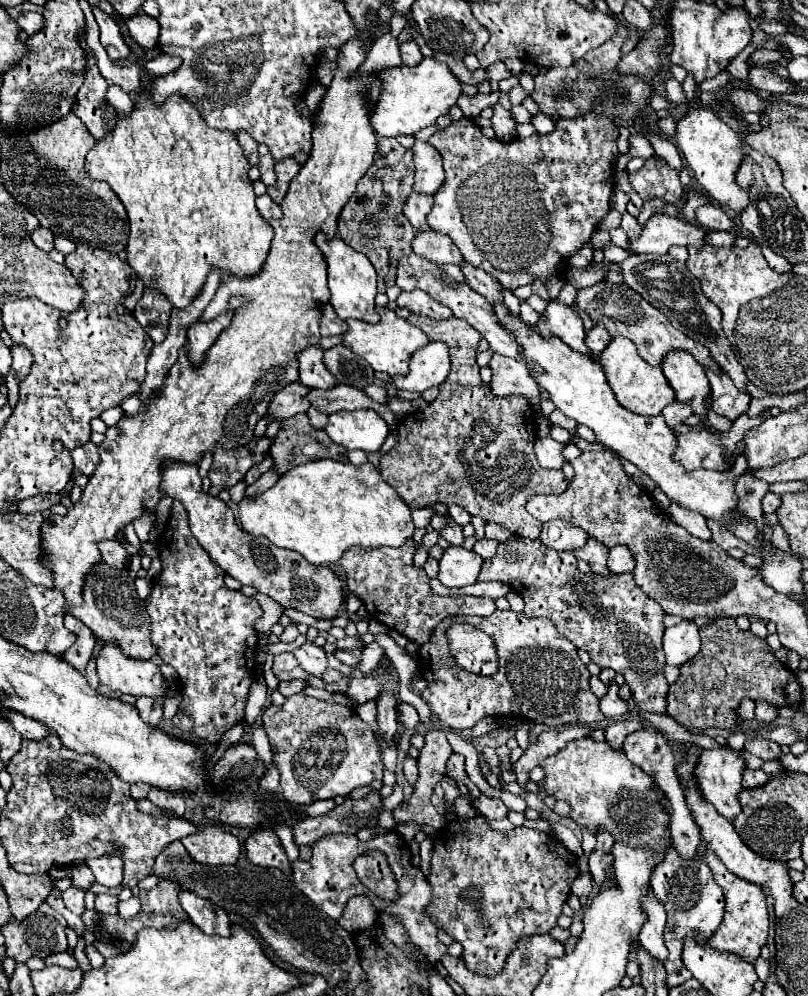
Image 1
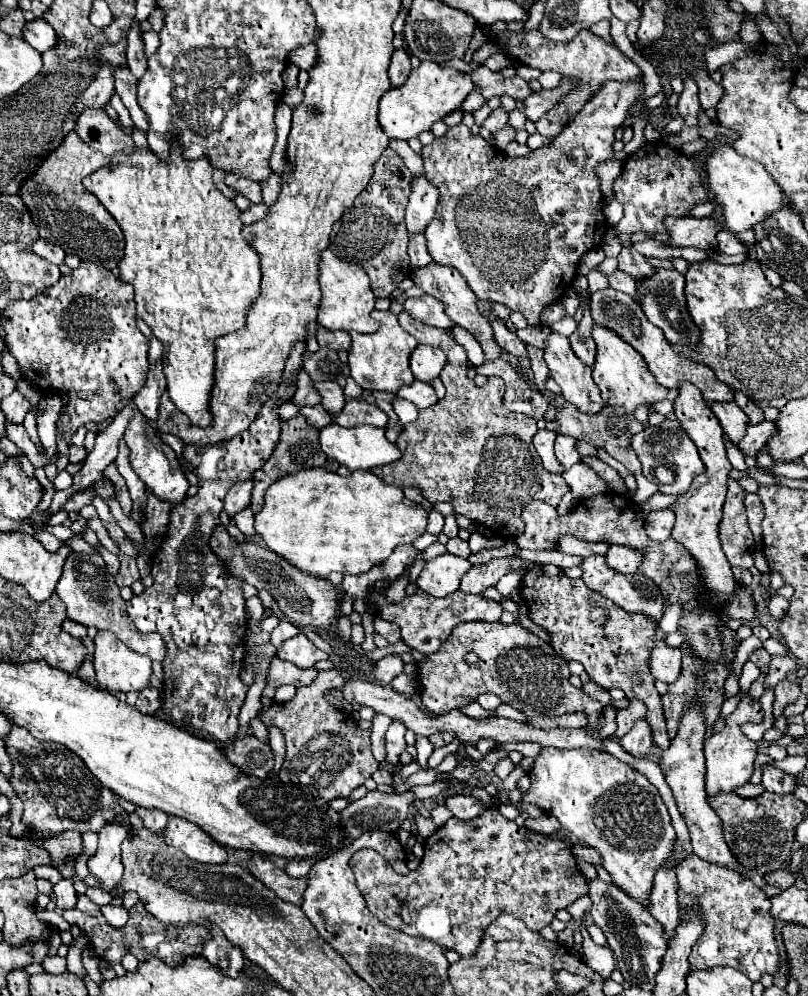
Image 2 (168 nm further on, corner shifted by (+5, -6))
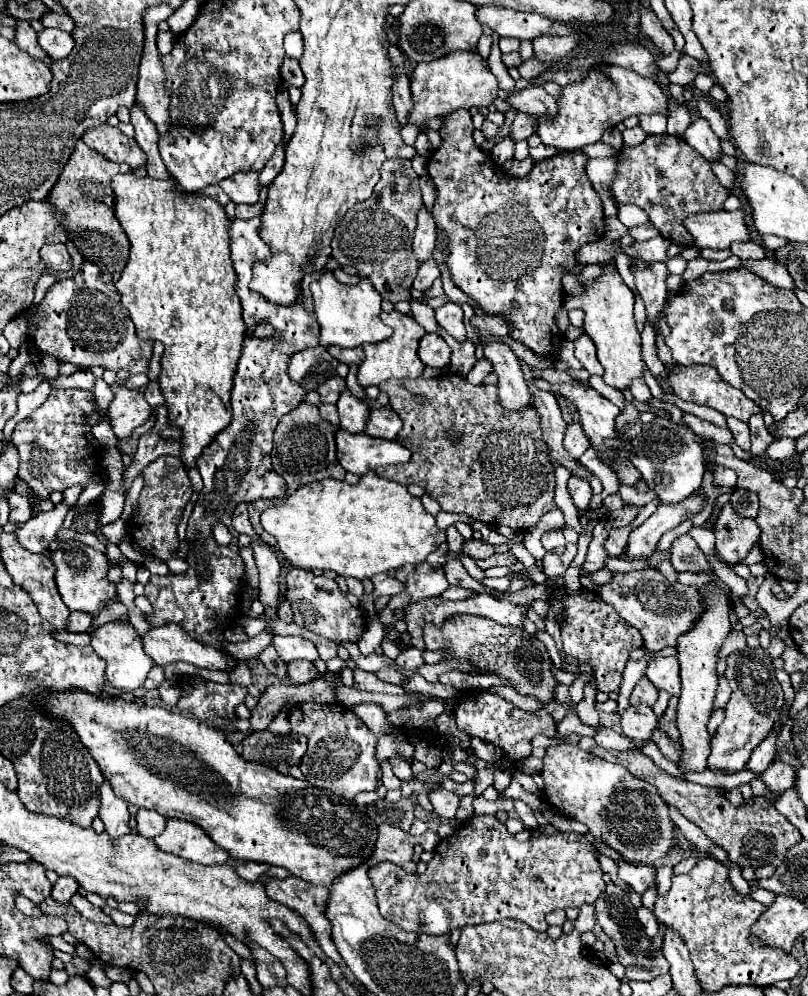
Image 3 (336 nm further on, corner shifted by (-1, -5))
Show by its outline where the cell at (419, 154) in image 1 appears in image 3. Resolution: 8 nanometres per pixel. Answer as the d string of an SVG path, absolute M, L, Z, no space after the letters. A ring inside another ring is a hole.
M422 205L418 211L418 225L414 231L414 241L412 241L412 251L418 261L426 261L432 257L436 245L436 223L432 219L432 213Z

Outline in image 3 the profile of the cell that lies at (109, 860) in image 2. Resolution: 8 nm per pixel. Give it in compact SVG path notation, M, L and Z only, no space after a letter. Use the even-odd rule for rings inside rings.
M108 781L100 787L100 801L102 801L100 819L106 825L106 833L112 839L118 839L120 835L126 835L130 831L130 825L128 825L128 803L114 795L114 791L112 791Z

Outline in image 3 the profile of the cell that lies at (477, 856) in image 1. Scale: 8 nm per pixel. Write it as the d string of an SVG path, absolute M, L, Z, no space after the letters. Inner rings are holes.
M474 815L472 819L460 823L450 837L438 843L426 873L410 875L390 861L380 861L368 871L368 877L376 889L380 913L404 931L448 935L466 925L491 923L504 917L516 917L536 931L546 931L546 915L550 911L594 903L606 889L602 869L592 849L594 845L578 833L546 835L540 829L524 829L512 835L508 833L506 823L502 823L496 815Z

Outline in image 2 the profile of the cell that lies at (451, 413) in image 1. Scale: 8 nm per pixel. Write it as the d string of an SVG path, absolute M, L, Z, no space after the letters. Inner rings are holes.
M404 310L398 314L400 326L404 330L408 330L420 344L436 344L444 350L450 350L446 366L442 368L442 382L446 386L446 396L442 400L438 400L438 404L420 410L416 422L406 424L404 430L400 432L396 446L402 452L402 458L392 462L392 464L384 464L374 468L372 472L382 478L384 482L390 482L394 486L416 486L424 492L426 500L430 504L436 502L450 502L454 506L454 510L466 518L470 518L476 524L484 524L486 528L496 530L498 534L502 534L504 538L512 538L512 536L520 536L524 530L524 522L522 522L522 510L532 502L532 500L542 500L546 504L558 506L560 498L570 490L570 486L566 484L564 478L560 478L558 474L552 472L544 472L544 466L532 446L532 438L538 432L536 428L536 420L526 416L526 414L518 414L518 412L510 412L504 406L504 380L498 376L492 376L482 388L478 388L474 384L474 380L468 380L466 376L466 352L460 344L454 342L454 338L446 332L446 330L438 330L432 326L426 326L418 320L414 320L410 314L406 314Z

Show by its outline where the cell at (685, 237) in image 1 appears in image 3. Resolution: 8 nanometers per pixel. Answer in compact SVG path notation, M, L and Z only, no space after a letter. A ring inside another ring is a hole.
M740 209L696 213L684 221L684 227L694 237L694 245L700 249L728 249L732 241L750 241L750 231Z

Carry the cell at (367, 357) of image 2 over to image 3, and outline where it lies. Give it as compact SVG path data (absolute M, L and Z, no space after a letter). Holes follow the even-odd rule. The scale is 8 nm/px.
M382 311L380 313L380 319L384 321L384 324L388 327L392 327L392 337L380 341L380 343L370 343L370 345L362 345L364 347L364 361L360 363L358 367L358 383L362 387L368 387L368 385L380 385L392 377L396 379L416 379L422 375L422 369L424 365L418 361L418 343L420 339L424 337L424 327L420 327L412 315L404 315L404 313L398 313L398 311L392 311L390 313Z

